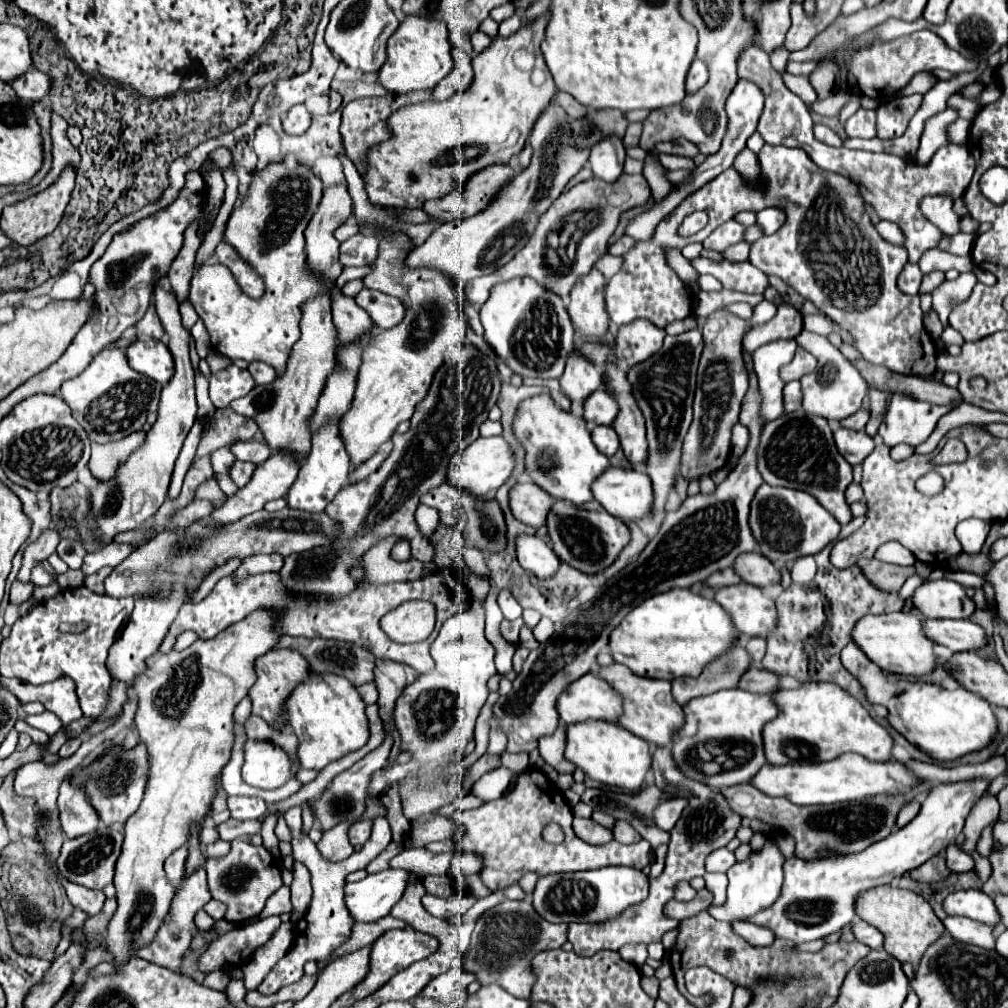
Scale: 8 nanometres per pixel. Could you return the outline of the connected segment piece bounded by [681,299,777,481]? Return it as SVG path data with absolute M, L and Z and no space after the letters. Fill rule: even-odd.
M761 301L755 307L753 319L743 321L727 309L717 309L701 325L701 333L705 339L705 349L699 361L697 371L697 391L693 403L693 423L683 443L683 461L681 475L685 481L701 479L721 469L727 463L731 451L731 429L739 421L741 401L747 393L747 371L743 367L741 357L741 339L753 325L763 325L773 319L777 313L777 305L771 301Z

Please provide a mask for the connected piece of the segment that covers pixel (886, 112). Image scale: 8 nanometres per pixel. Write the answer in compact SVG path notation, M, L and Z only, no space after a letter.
M907 95L891 99L877 109L877 137L879 139L895 139L901 137L911 121L911 117L919 111L923 95Z

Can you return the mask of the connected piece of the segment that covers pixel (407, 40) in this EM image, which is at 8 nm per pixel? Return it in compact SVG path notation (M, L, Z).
M405 17L399 29L387 43L387 61L377 73L379 85L389 93L401 95L411 91L433 89L453 67L451 43L447 41L447 27L443 21L423 21L421 17Z

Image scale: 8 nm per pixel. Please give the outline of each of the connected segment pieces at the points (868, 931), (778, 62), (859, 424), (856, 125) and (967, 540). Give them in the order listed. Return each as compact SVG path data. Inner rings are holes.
M853 919L851 921L851 929L853 929L853 935L855 935L857 941L869 945L871 949L879 949L881 947L881 933L875 927L871 927L869 923L865 923L861 919Z
M779 47L779 49L775 49L775 51L771 51L771 65L779 71L779 73L783 73L785 71L785 65L787 65L787 57L789 57L789 51L785 49L785 47Z
M859 409L857 413L853 413L851 417L845 417L839 421L841 427L845 429L853 429L853 431L863 431L865 429L865 423L869 421L869 413L865 409Z
M859 109L855 115L847 119L845 129L849 137L863 137L863 139L875 137L875 111Z
M967 519L967 521L959 523L957 525L957 539L963 545L963 551L977 553L983 547L989 529L991 529L991 523L983 521L983 519Z

